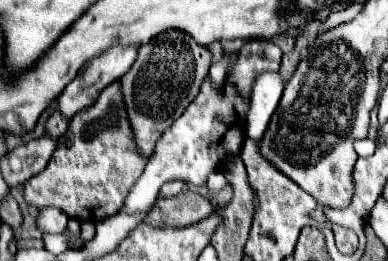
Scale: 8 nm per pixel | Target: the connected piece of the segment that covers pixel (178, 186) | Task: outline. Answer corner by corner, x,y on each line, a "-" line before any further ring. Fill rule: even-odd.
168,181
168,183
164,183
164,185
160,187
160,197
162,197
162,199
174,197
174,195
178,195
182,189
184,189
184,183
182,183
182,181

